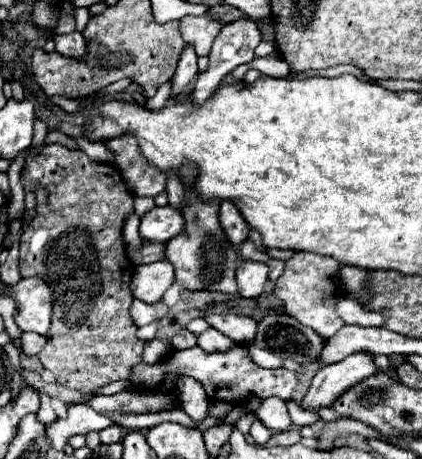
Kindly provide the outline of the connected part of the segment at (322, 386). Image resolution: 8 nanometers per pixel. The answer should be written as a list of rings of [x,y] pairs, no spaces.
[[[355,352],[341,360],[339,364],[321,367],[313,376],[311,388],[307,396],[303,398],[301,406],[305,410],[317,410],[321,406],[333,404],[349,384],[357,384],[357,380],[363,380],[365,376],[371,376],[377,372],[377,364],[373,360],[373,354],[369,352]]]

